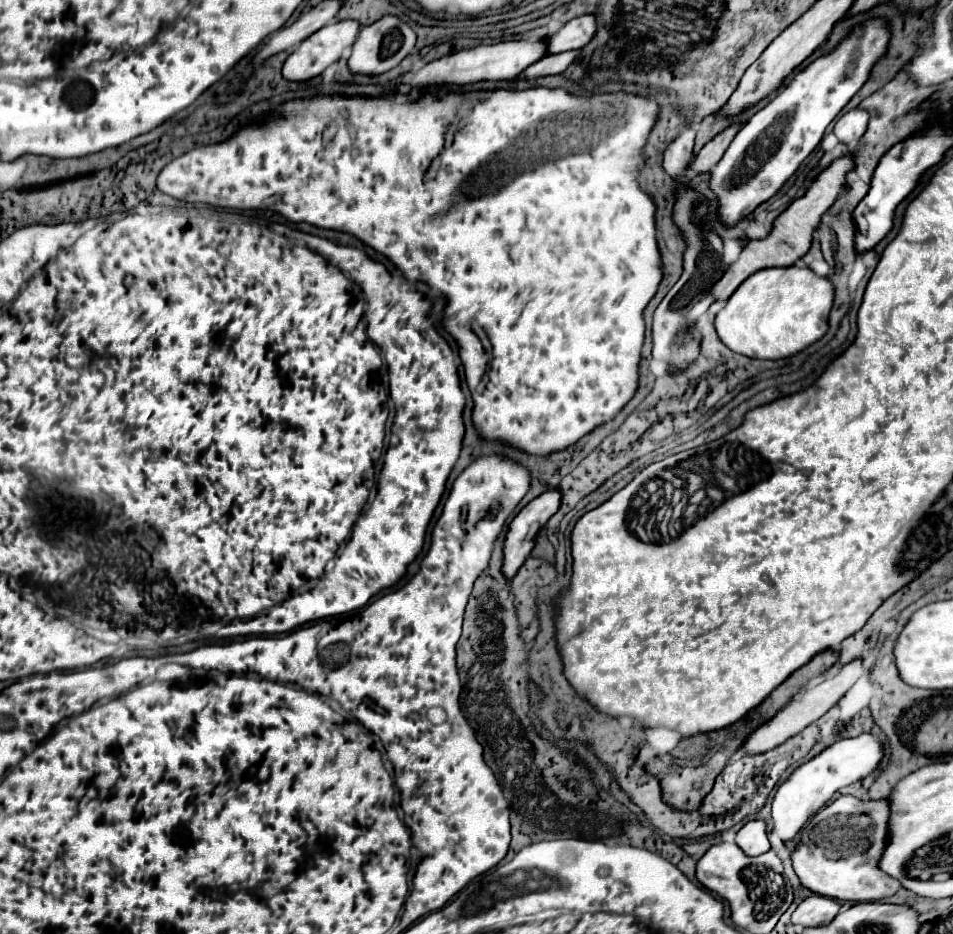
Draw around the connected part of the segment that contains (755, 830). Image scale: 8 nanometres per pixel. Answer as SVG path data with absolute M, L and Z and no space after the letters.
M755 819L755 821L747 821L737 837L735 837L735 843L751 857L755 855L761 855L765 851L771 849L769 845L769 839L767 839L767 823L761 821L761 819Z

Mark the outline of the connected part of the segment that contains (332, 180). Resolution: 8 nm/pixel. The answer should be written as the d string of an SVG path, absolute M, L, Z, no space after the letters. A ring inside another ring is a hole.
M535 87L535 88L531 88L531 89L527 89L527 90L523 90L523 91L503 91L503 89L495 89L495 91L485 91L485 93L467 93L467 95L459 95L459 93L450 93L450 91L448 91L448 92L447 92L447 93L445 93L445 94L444 94L444 95L443 95L443 96L442 96L442 97L441 97L441 98L439 98L439 99L437 99L437 98L435 98L435 97L434 97L434 96L433 96L433 95L432 95L432 94L431 94L431 93L430 93L430 92L429 92L429 91L428 91L428 90L424 90L424 91L419 91L419 92L420 92L420 93L417 93L417 98L416 98L416 99L412 99L412 98L411 98L411 95L410 95L410 94L409 94L409 93L399 93L399 95L397 95L397 97L395 97L395 95L391 95L391 97L379 97L379 99L365 99L365 97L313 97L313 99L305 99L305 101L289 101L289 103L285 103L285 105L283 105L283 107L281 107L281 109L279 109L279 111L277 111L277 113L273 113L273 115L271 115L271 121L269 121L269 123L267 123L267 125L249 125L249 127L245 127L245 129L241 129L241 131L239 131L239 133L235 133L235 135L233 135L233 137L231 137L231 139L227 139L227 141L223 141L223 143L215 143L215 145L203 145L203 147L195 147L195 149L191 149L191 151L189 151L189 153L185 153L185 155L181 155L181 157L177 157L177 159L173 159L173 161L171 161L171 163L169 163L169 165L165 165L165 169L163 169L163 171L161 171L161 173L159 173L159 177L157 177L157 187L159 187L159 191L163 191L163 193L165 193L165 195L169 195L169 197L175 197L175 199L181 199L181 201L187 201L187 203L205 203L205 205L213 205L213 207L229 207L229 209L271 209L271 211L277 211L277 213L281 213L281 215L283 215L283 217L287 217L287 219L289 219L289 221L293 221L293 223L309 223L309 225L315 225L315 227L321 227L321 229L335 229L335 231L345 231L345 233L351 233L351 235L355 235L355 237L357 237L357 239L361 239L361 241L363 241L363 243L365 243L365 245L369 245L369 247L373 247L373 249L375 249L375 251L379 251L379 253L383 253L383 255L385 255L385 257L389 257L389 259L391 259L391 261L393 261L393 263L395 263L395 265L397 265L397 267L399 267L399 269L401 269L401 271L403 271L403 275L405 275L405 277L407 277L407 279L411 279L411 281L423 281L423 283L427 283L427 285L429 285L429 287L433 287L433 289L439 289L439 291L441 291L441 293L443 293L443 295L445 295L445 297L447 297L447 307L445 307L445 313L443 313L443 325L445 325L445 329L447 329L447 331L449 331L449 333L451 333L451 335L453 335L453 337L455 337L455 339L457 339L457 343L459 343L459 347L463 347L463 345L465 345L465 343L467 343L467 341L463 341L463 339L465 339L465 337L461 337L461 335L469 335L469 333L471 333L471 329L473 329L473 331L475 331L475 337L473 337L473 335L469 335L469 341L471 341L471 343L473 343L473 345L475 345L475 347L467 347L467 351L465 351L465 349L461 349L461 359L463 359L463 363L465 363L465 375L467 375L467 383L469 383L469 389L471 389L471 395L473 395L473 401L475 401L475 407L473 407L473 423L475 423L475 427L477 427L477 429L479 429L479 433L481 433L481 435L483 435L483 437L485 437L485 439L499 439L499 441L507 441L507 443L511 443L511 445L513 445L513 447L517 447L517 449L521 449L521 451L525 451L525 453L531 453L531 455L547 455L547 453L551 453L551 451L557 451L557 449L565 449L565 447L569 447L569 445L573 445L573 443L577 443L577 441L579 441L579 439L581 439L581 437L583 437L583 435L587 435L587 433L589 433L589 431L593 431L593 429L595 429L595 427L599 427L599 425L603 425L603 423L607 423L607 421L609 421L609 419L613 419L613 417L615 417L615 415L617 415L617 411L621 411L621 409L623 409L623 407L625 407L625 403L627 403L627 401L629 401L629 399L631 399L631 397L633 397L633 395L635 395L635 389L637 389L637 383L639 383L639 372L638 372L638 369L639 369L639 363L640 363L640 360L641 360L641 350L642 350L642 347L643 347L643 337L645 337L645 321L643 321L643 309L645 309L645 307L647 307L647 303L649 303L649 301L651 301L651 299L653 299L653 295L655 295L655 291L657 291L657 287L659 287L659 283L661 283L661 255L659 255L659 249L657 249L657 241L655 241L655 205L653 205L653 201L651 201L651 199L649 199L649 195L647 195L647 193L643 193L643 191L641 191L641 189L639 189L639 185L637 185L637 175L639 175L639 167L641 167L641 163L643 163L643 161L641 161L641 149L643 149L643 145L645 145L645 141L647 141L647 135L649 135L649 131L651 131L651 125L653 125L653 123L655 123L655 113L657 113L657 105L655 105L655 103L653 103L653 101L647 101L647 99L641 99L641 97L637 97L637 95L625 95L625 93L613 93L613 95L595 95L595 97L573 97L573 95L569 95L569 93L567 93L567 91L565 91L565 89L545 89L545 87ZM450 97L457 97L457 99L459 99L459 107L471 107L471 111L467 111L467 113L465 113L465 111L463 111L463 115L465 115L465 119L463 119L463 121L461 121L461 123L459 123L459 129L457 129L457 133L455 133L455 137L453 137L453 143L451 143L451 145L449 145L449 149L447 149L447 133L449 133L449 131L451 131L451 127L453 127L453 125L455 125L455 119L457 119L457 115L459 115L459 107L451 107L451 106L450 106L450 104L451 104L451 102L450 102ZM331 121L335 121L335 123L337 123L337 129L339 129L339 131L337 131L337 133L335 133L335 137L333 137L333 139L329 139L329 141L325 141L325 139L323 139L323 129L325 129L325 127L327 127L327 125L329 125L329 123L331 123ZM481 333L483 333L483 335L485 335L485 337L487 337L487 339L491 339L491 343L489 343L489 345L491 345L491 349L493 349L493 345L495 345L495 353L507 353L507 357L505 357L505 355L503 355L503 357L493 357L493 355L491 355L491 351L487 351L487 349L485 349L485 345L481 345L481 343L483 343L483 339L481 339L481 337L479 337L479 335L481 335Z

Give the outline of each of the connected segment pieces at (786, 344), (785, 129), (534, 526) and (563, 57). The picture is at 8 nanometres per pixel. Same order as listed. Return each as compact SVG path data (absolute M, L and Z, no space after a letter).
M809 267L761 269L749 275L715 317L719 339L731 351L755 359L791 357L827 333L833 285Z
M881 19L867 21L853 29L831 55L813 61L807 69L797 73L785 91L739 129L709 177L709 189L715 195L715 215L725 227L733 227L751 215L797 171L801 161L819 145L825 127L863 87L871 67L887 51L887 43L889 27Z
M545 491L537 499L533 499L521 513L511 521L511 527L505 537L505 557L503 557L503 573L511 579L517 569L523 565L527 555L533 549L537 531L559 511L561 507L561 491Z
M567 51L567 53L547 55L547 57L543 57L539 63L527 67L527 71L523 71L523 75L517 75L515 81L519 81L519 79L537 79L537 77L547 77L547 75L557 75L557 73L565 71L577 55L579 55L579 51Z

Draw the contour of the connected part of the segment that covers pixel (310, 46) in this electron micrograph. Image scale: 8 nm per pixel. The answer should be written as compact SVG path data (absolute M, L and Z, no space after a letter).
M337 21L331 23L311 37L307 37L295 53L291 53L283 65L283 77L287 81L309 81L319 77L329 65L341 59L343 51L351 47L357 39L357 21Z

